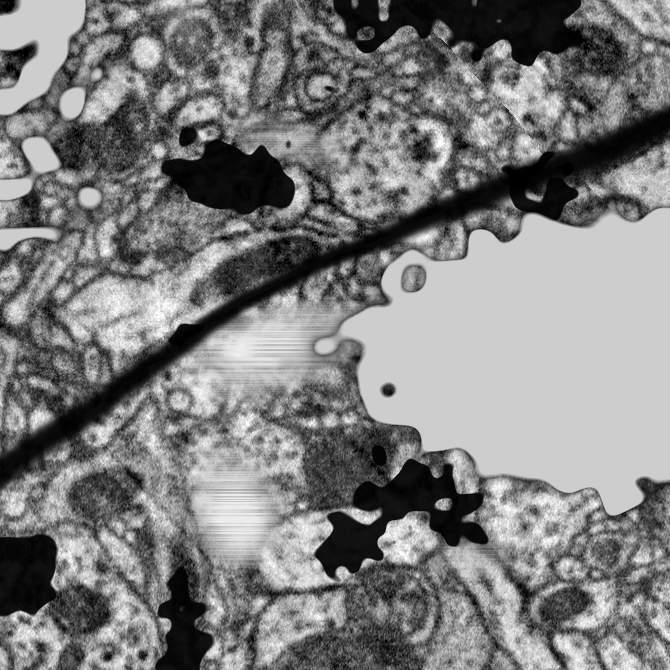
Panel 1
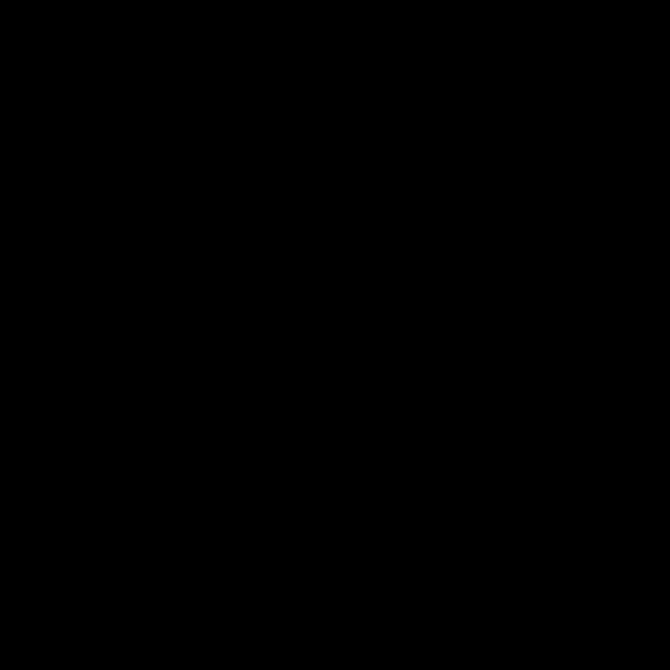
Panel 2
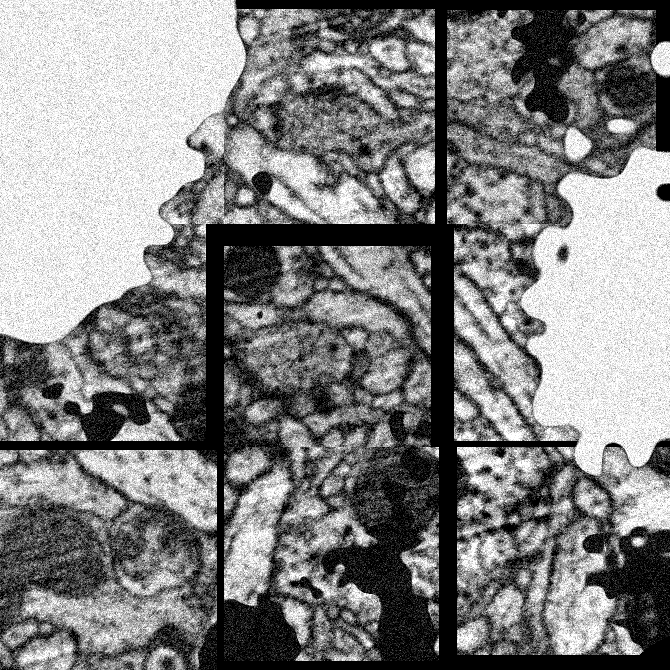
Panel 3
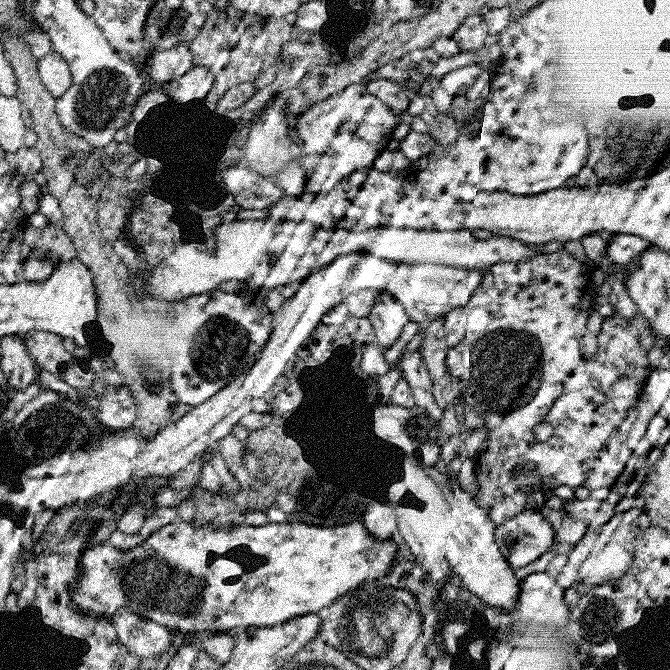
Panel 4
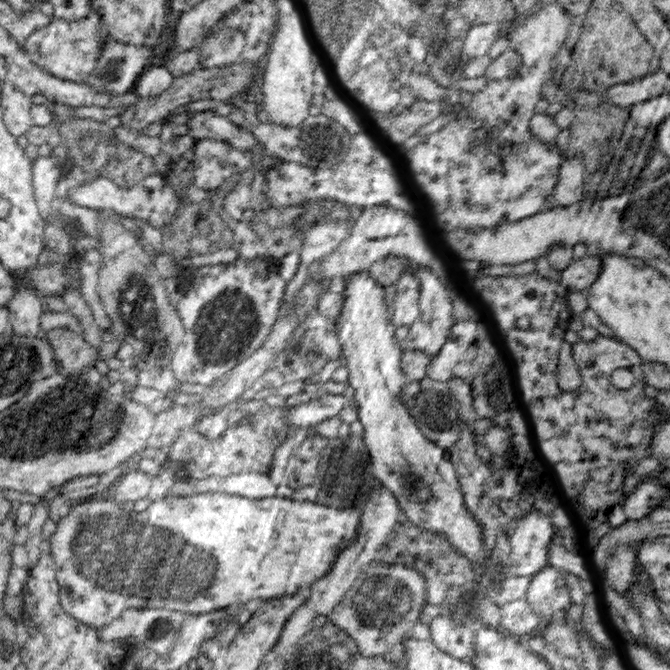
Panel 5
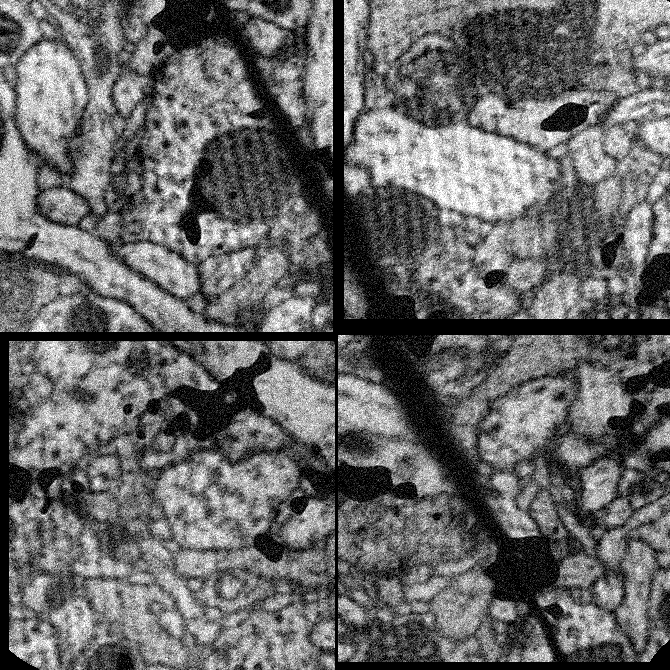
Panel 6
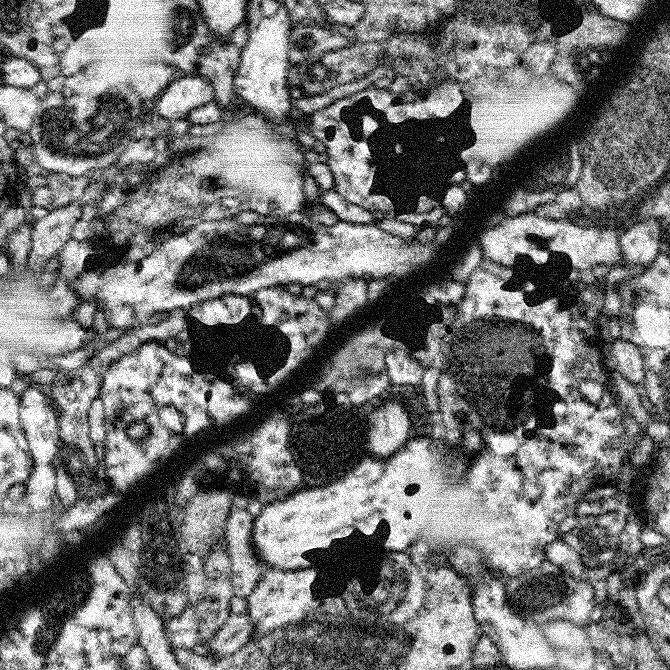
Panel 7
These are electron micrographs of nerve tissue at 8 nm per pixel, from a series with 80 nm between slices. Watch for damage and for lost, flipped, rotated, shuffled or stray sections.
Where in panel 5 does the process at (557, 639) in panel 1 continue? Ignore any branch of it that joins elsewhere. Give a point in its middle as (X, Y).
(548, 594)

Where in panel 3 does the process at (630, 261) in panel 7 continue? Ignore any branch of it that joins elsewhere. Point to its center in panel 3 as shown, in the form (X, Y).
(590, 499)

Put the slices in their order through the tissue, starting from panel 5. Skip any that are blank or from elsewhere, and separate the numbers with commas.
5, 4, 3, 6, 1, 7

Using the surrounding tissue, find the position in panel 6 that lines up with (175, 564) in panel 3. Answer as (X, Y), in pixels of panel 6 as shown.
(411, 75)

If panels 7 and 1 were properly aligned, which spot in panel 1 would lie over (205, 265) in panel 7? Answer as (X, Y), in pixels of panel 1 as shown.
(215, 284)

